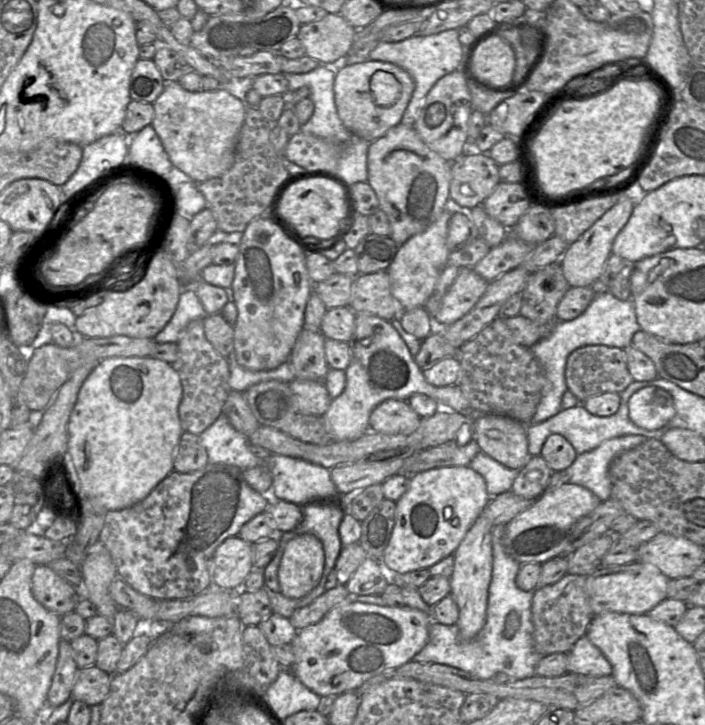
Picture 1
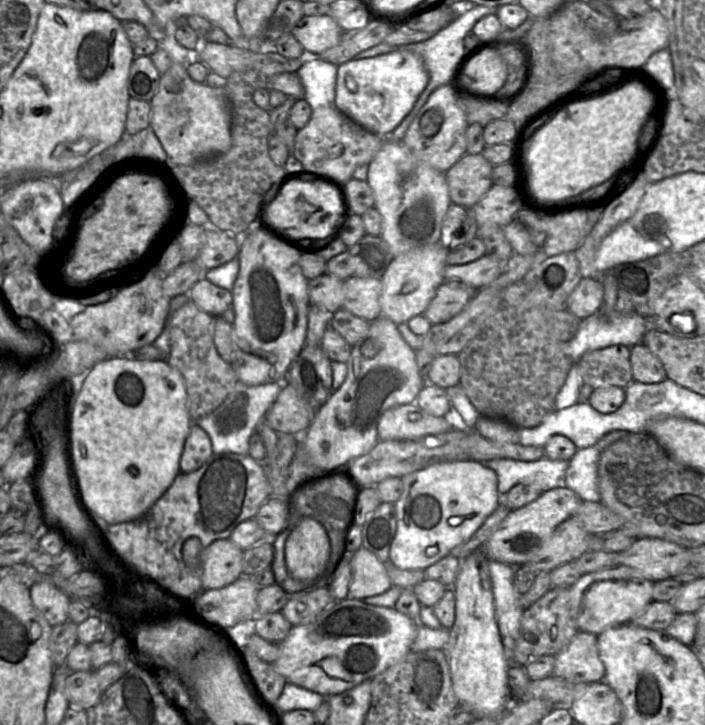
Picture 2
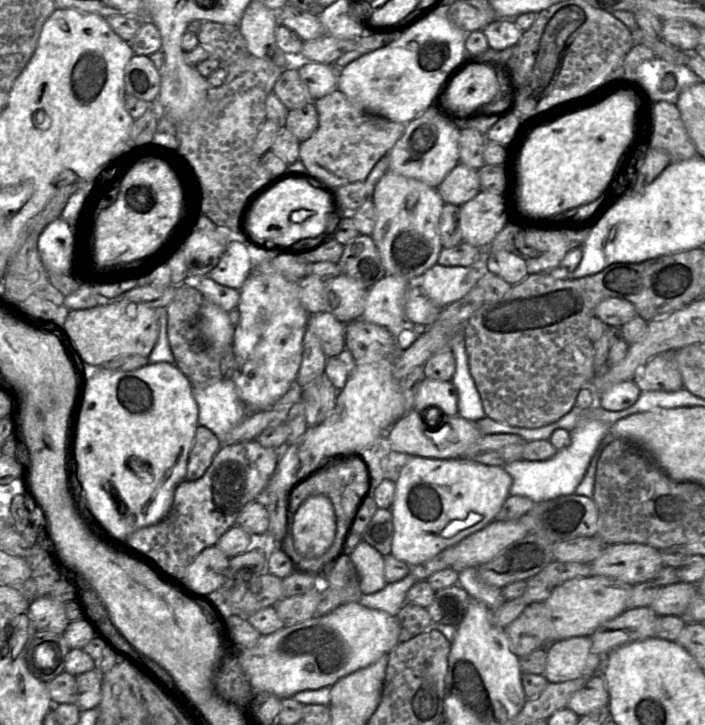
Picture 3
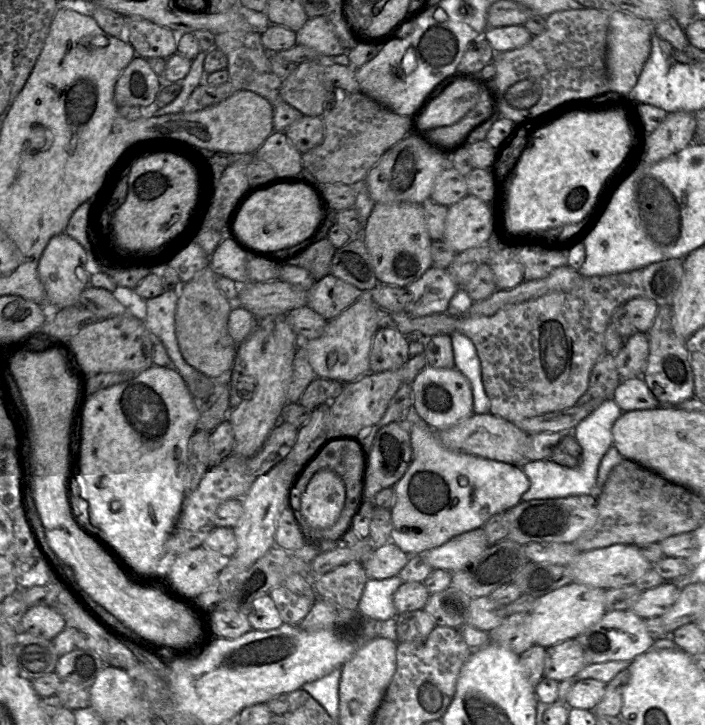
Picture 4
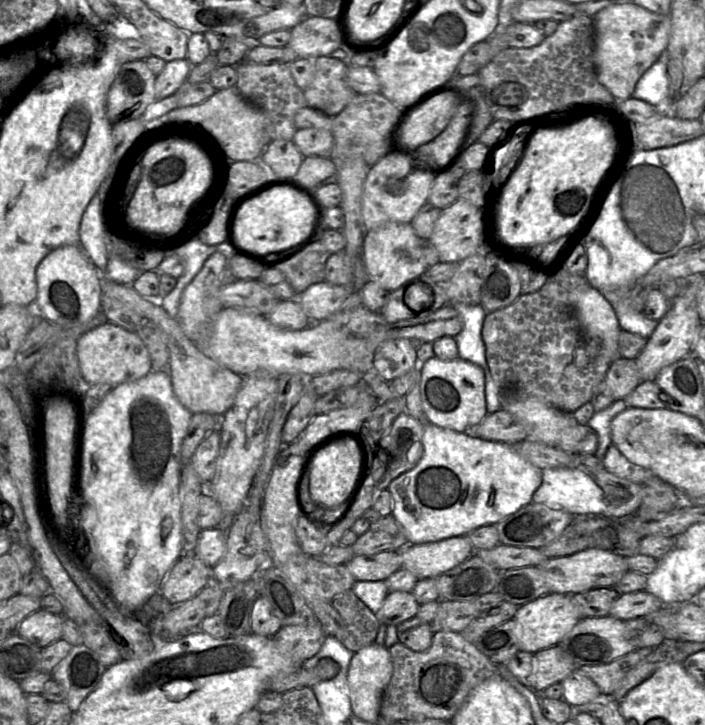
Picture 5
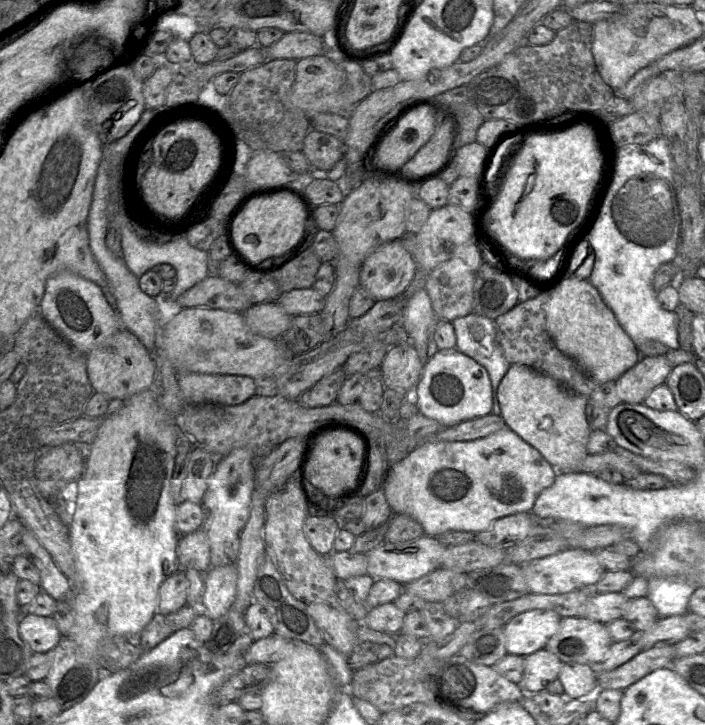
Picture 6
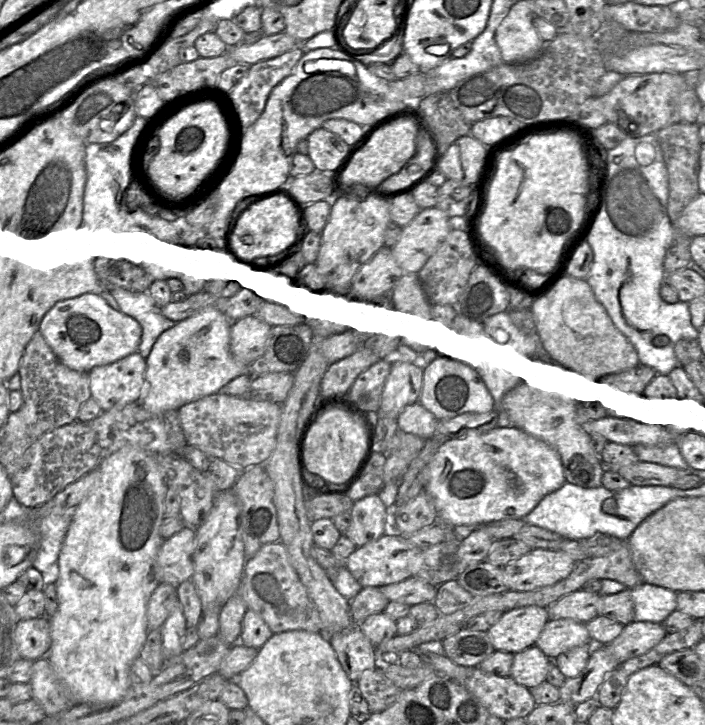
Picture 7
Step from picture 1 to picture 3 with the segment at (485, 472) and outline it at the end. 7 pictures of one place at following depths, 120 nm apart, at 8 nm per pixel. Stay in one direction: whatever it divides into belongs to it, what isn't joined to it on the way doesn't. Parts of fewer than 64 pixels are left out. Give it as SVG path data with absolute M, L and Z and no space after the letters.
M599 420L580 423L570 432L571 445L560 450L553 458L545 461L519 460L505 464L503 468L513 478L509 495L525 496L535 503L539 503L574 494L587 471L593 455L609 431L610 426Z

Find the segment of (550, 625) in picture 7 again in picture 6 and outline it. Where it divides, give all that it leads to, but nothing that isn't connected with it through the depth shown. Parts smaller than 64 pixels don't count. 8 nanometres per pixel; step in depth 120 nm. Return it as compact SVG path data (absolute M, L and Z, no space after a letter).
M562 617L557 632L544 648L554 653L562 663L593 665L604 659L613 639L606 624L586 617Z

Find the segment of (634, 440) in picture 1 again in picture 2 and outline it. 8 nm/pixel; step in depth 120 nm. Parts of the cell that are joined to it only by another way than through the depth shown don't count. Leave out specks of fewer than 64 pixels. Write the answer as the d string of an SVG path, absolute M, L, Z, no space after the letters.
M617 430L602 437L594 445L578 449L569 460L563 484L574 491L582 501L600 502L598 486L598 463L601 453L610 444L628 435L628 431Z

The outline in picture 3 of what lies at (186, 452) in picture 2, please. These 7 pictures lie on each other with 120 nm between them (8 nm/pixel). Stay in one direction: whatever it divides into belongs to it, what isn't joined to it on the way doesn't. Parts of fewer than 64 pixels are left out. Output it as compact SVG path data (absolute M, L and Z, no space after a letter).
M199 425L189 454L185 480L200 479L221 447L221 442L216 435L207 427Z

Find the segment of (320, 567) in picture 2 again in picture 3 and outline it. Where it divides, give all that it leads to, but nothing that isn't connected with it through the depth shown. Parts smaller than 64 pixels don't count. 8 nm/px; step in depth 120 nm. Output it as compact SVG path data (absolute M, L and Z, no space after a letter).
M325 495L305 499L293 516L292 544L306 559L315 559L331 545L336 531L336 517L331 500Z

